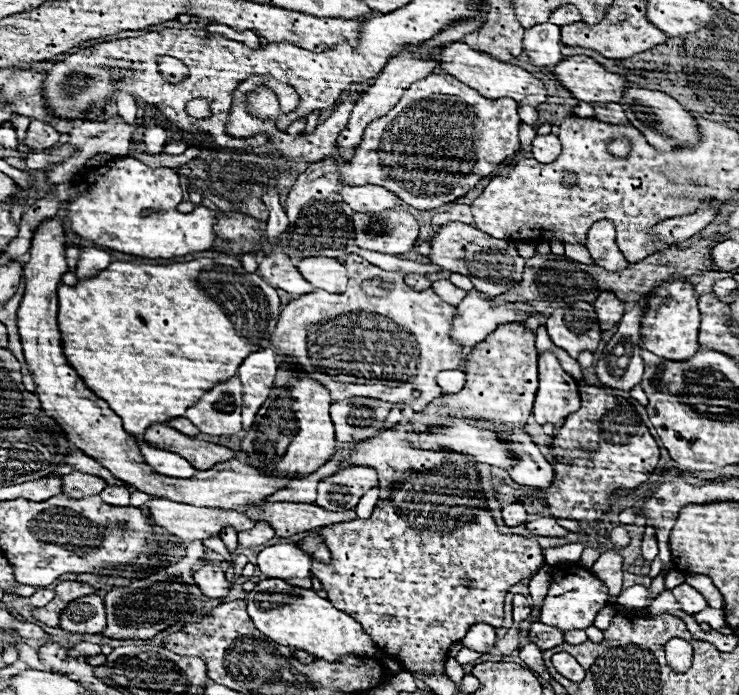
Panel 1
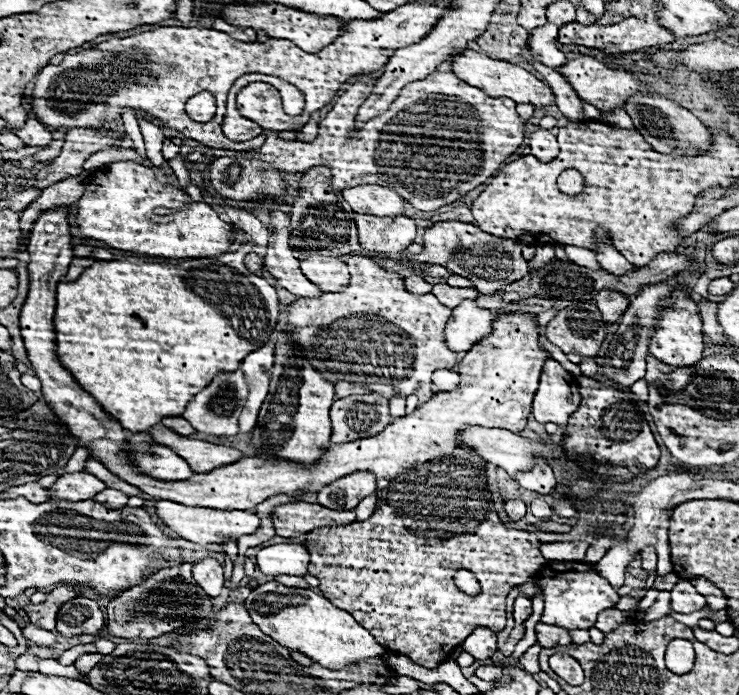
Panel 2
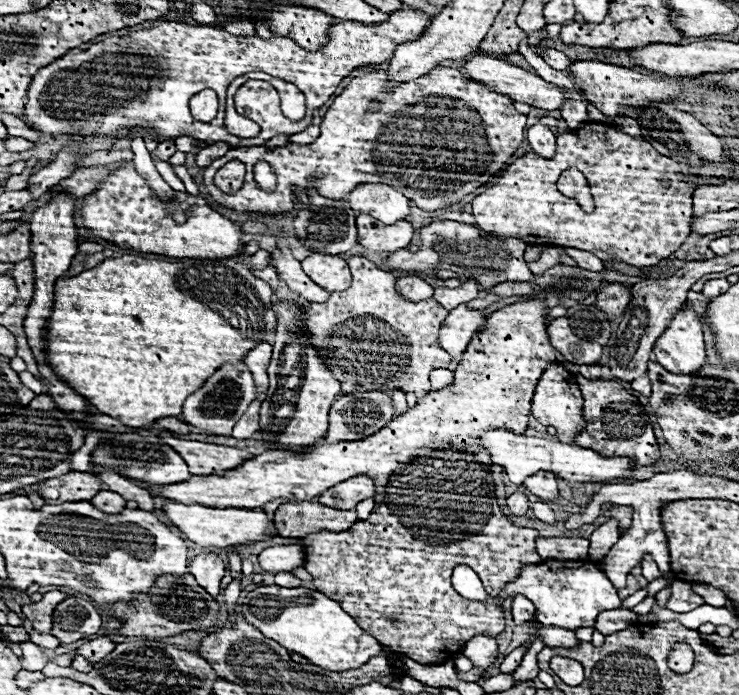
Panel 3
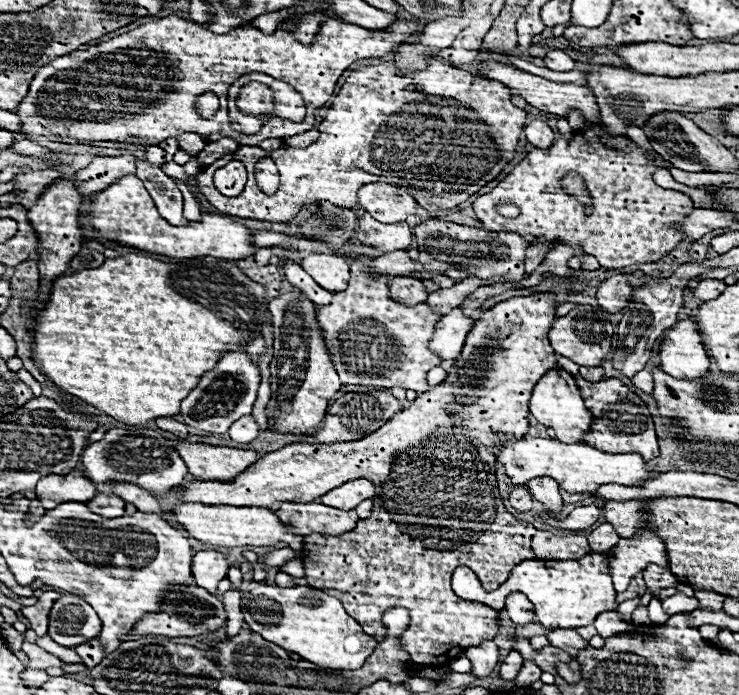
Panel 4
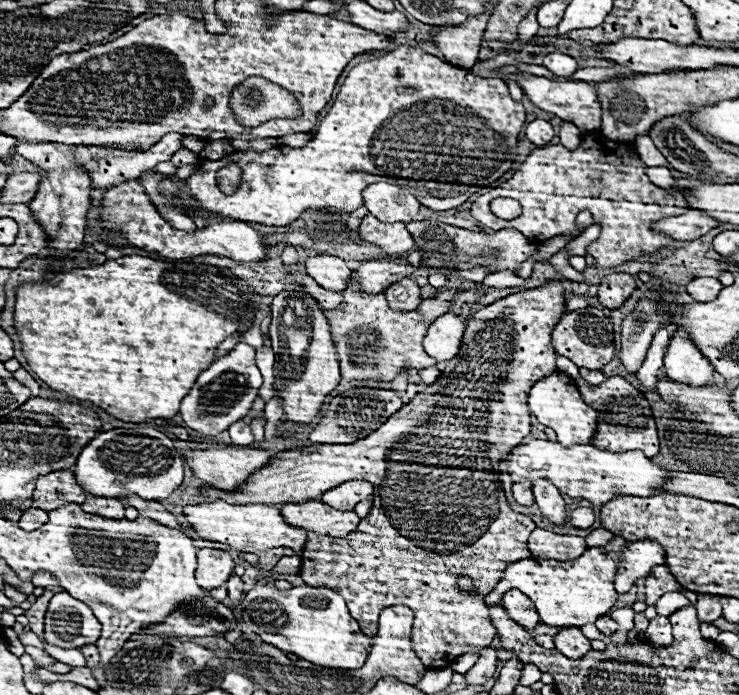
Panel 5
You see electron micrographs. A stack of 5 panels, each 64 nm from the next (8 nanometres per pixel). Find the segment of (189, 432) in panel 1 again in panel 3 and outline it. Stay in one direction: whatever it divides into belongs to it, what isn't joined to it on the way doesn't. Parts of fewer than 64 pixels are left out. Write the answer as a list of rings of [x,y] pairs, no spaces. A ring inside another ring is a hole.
[[[162,418],[162,420],[158,420],[158,424],[160,424],[164,430],[170,430],[170,432],[180,434],[180,436],[190,432],[190,426],[188,426],[186,422],[178,420],[178,418]]]

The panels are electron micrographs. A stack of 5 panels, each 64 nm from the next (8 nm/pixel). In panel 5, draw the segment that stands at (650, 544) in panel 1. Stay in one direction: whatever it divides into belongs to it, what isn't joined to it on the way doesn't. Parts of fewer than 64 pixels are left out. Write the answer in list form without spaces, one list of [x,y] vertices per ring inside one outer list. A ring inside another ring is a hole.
[[[654,566],[652,572],[646,576],[646,604],[654,604],[662,594],[678,591],[680,584],[666,566]]]

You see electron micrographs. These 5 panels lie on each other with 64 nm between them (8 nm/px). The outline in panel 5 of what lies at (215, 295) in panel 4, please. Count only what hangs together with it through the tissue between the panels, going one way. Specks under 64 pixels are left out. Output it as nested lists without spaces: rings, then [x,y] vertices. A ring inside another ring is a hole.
[[[122,256],[92,268],[52,272],[44,280],[16,290],[16,330],[32,372],[50,388],[86,400],[124,422],[172,418],[202,370],[214,364],[214,348],[226,336],[244,334],[260,312],[260,298],[230,268],[200,262],[202,258],[162,262],[144,256]]]

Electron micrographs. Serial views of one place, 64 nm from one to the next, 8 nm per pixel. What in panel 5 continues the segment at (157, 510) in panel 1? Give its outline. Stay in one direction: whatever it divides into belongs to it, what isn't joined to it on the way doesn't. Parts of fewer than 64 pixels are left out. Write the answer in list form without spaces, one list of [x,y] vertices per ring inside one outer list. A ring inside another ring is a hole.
[[[212,502],[212,504],[184,506],[182,514],[186,516],[186,522],[196,530],[196,534],[202,540],[228,544],[234,550],[258,552],[258,550],[270,550],[270,548],[284,546],[284,548],[292,548],[296,554],[300,554],[302,544],[306,542],[306,532],[286,524],[276,506],[266,506],[266,504],[234,506],[234,504],[226,504],[226,502]]]

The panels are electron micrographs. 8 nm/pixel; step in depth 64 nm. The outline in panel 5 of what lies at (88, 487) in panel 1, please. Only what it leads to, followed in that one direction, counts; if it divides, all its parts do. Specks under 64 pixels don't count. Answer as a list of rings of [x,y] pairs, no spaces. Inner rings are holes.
[[[72,470],[52,472],[38,478],[36,490],[32,496],[32,506],[50,512],[62,504],[70,504],[70,502],[82,504],[86,496],[88,492],[78,484]]]

